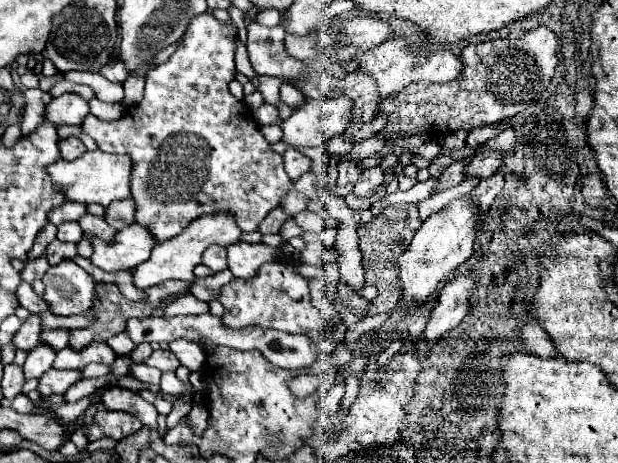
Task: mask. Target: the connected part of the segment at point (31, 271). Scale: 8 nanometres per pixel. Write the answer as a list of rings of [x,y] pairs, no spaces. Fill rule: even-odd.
[[[43,255],[43,257],[37,257],[37,259],[31,259],[31,261],[27,263],[27,267],[23,269],[23,281],[33,283],[35,279],[43,279],[43,275],[45,275],[45,271],[47,271],[49,267],[51,267],[51,265],[49,265],[49,261],[47,261],[45,255]]]

